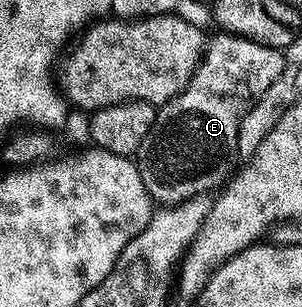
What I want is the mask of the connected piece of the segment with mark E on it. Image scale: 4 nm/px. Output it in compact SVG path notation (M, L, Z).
M219 32L216 33L216 35L216 38L212 37L210 41L208 41L203 60L199 63L199 67L196 68L190 84L187 85L176 98L171 98L165 105L158 107L153 128L149 128L149 136L145 136L145 140L141 140L139 151L133 156L137 172L141 172L141 180L145 183L145 192L151 197L152 203L162 204L167 208L176 206L179 202L187 202L190 198L210 195L210 190L212 190L212 192L218 191L220 187L231 178L237 166L235 158L238 159L240 157L239 129L241 128L243 117L247 115L255 101L267 91L269 84L273 84L273 80L277 80L277 76L281 76L281 68L283 67L282 50L274 50L268 46L262 46L248 38L239 38L236 34Z

